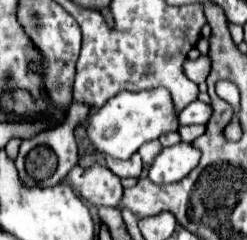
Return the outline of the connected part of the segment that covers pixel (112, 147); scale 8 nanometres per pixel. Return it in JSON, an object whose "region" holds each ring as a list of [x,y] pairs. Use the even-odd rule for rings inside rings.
{"region":[[[154,88],[146,92],[120,92],[116,98],[110,98],[102,108],[92,112],[90,124],[86,128],[86,138],[94,144],[96,152],[126,160],[142,144],[156,140],[172,130],[178,130],[178,114],[172,96],[164,88]]]}

